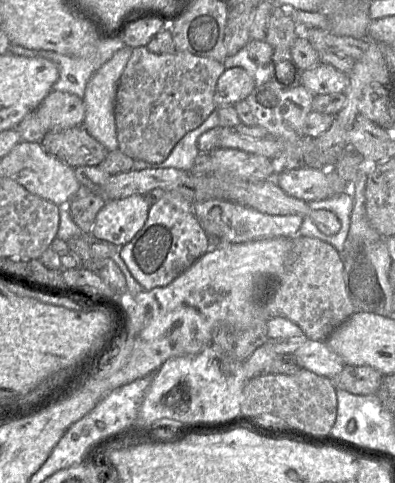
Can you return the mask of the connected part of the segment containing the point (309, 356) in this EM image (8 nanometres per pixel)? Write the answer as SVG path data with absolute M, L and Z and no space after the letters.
M307 340L294 355L302 369L331 379L346 365L324 341Z

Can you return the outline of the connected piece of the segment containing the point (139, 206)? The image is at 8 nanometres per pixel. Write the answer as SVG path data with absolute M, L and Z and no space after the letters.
M143 195L108 200L98 212L90 235L95 241L121 247L142 229L150 206Z

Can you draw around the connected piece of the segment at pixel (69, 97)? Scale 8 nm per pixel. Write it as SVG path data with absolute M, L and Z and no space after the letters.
M52 90L35 112L47 131L81 126L85 119L83 100L68 92Z

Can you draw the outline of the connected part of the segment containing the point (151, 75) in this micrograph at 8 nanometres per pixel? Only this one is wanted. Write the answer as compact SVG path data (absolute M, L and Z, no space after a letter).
M146 46L133 48L118 83L115 100L115 123L118 149L133 160L162 163L175 145L190 131L202 125L217 109L214 102L216 85L225 71L223 63L187 51L153 54Z

